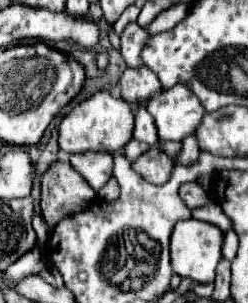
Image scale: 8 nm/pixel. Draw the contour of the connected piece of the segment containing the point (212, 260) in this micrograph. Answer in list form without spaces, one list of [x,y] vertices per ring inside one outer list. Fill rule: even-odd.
[[[195,218],[181,220],[175,224],[171,232],[171,266],[173,272],[181,278],[191,278],[197,284],[209,284],[215,280],[215,266],[221,260],[221,244],[223,232],[209,224]]]

